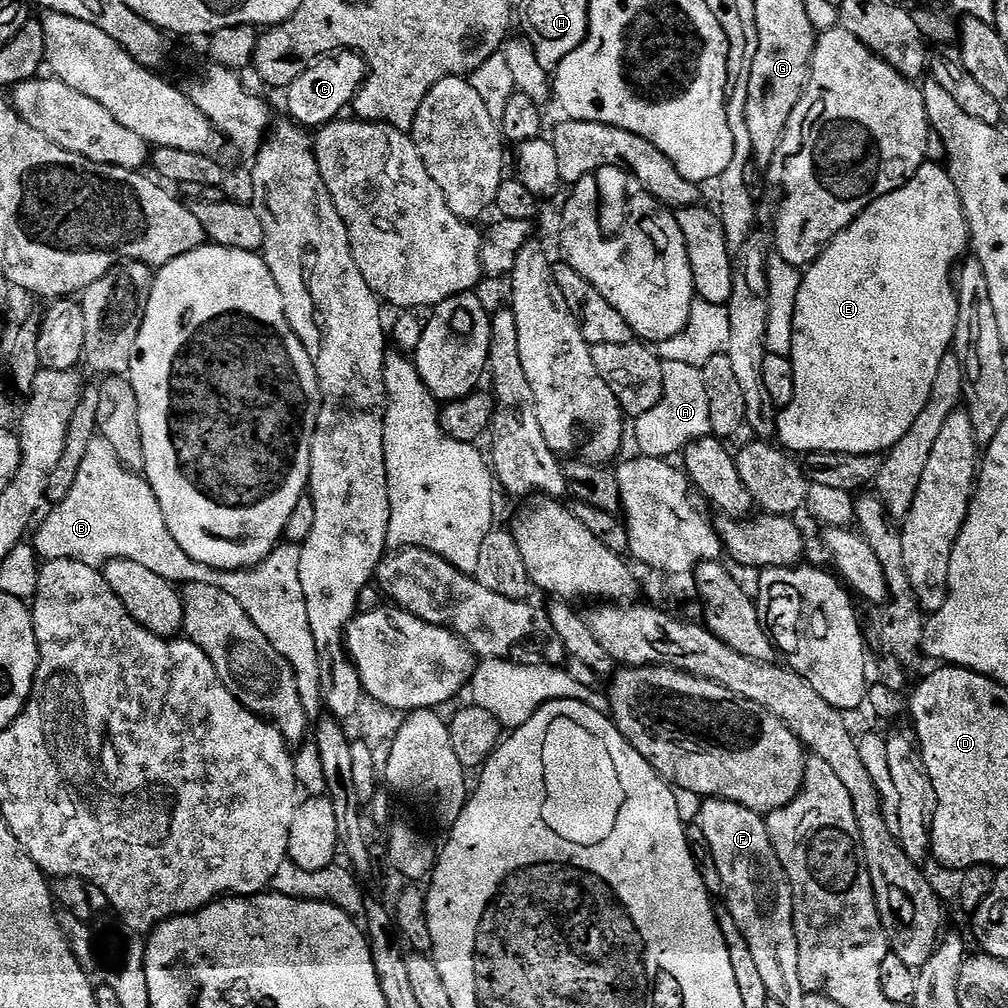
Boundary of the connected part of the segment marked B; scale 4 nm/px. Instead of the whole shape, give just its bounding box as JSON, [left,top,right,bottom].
[34,436,324,718]

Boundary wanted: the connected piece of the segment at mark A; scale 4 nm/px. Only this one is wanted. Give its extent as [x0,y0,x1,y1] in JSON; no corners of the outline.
[635,361,712,458]

